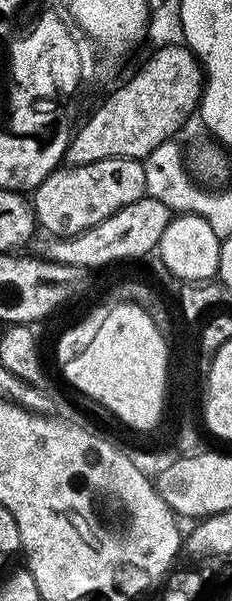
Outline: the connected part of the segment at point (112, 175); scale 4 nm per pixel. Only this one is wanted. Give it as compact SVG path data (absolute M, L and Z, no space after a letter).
M124 157L101 159L97 163L67 165L53 170L33 190L33 208L36 222L44 230L57 237L76 237L145 194L143 161Z

